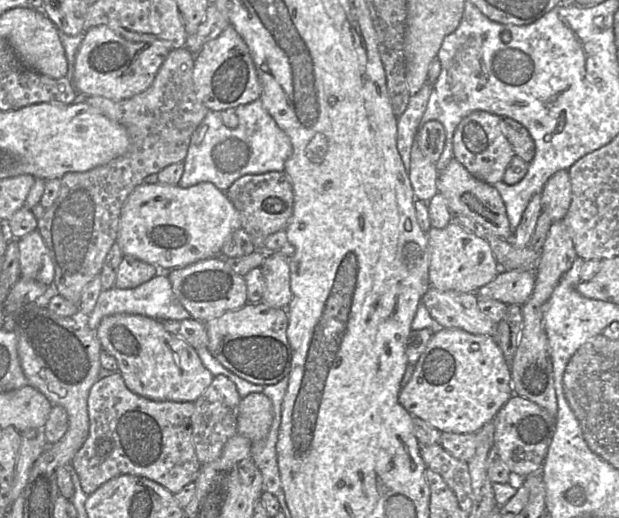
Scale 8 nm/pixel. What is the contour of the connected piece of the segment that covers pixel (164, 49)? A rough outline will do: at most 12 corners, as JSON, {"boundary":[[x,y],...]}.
{"boundary":[[106,25],[84,31],[74,86],[123,100],[146,90],[172,50]]}

